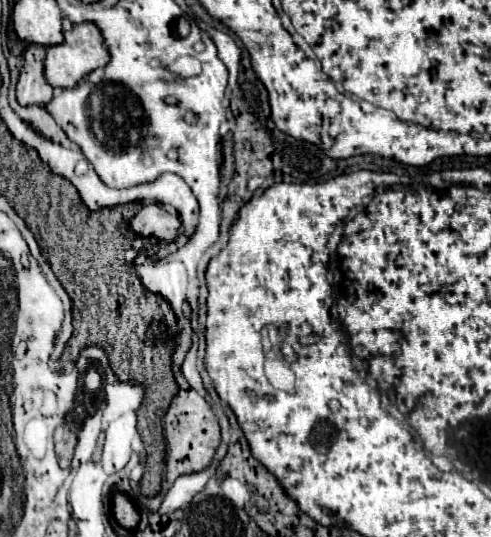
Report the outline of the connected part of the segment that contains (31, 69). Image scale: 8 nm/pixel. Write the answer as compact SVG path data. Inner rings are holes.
M28 44L24 52L24 68L16 86L16 98L20 104L48 104L54 88L44 78L46 48L40 44Z

